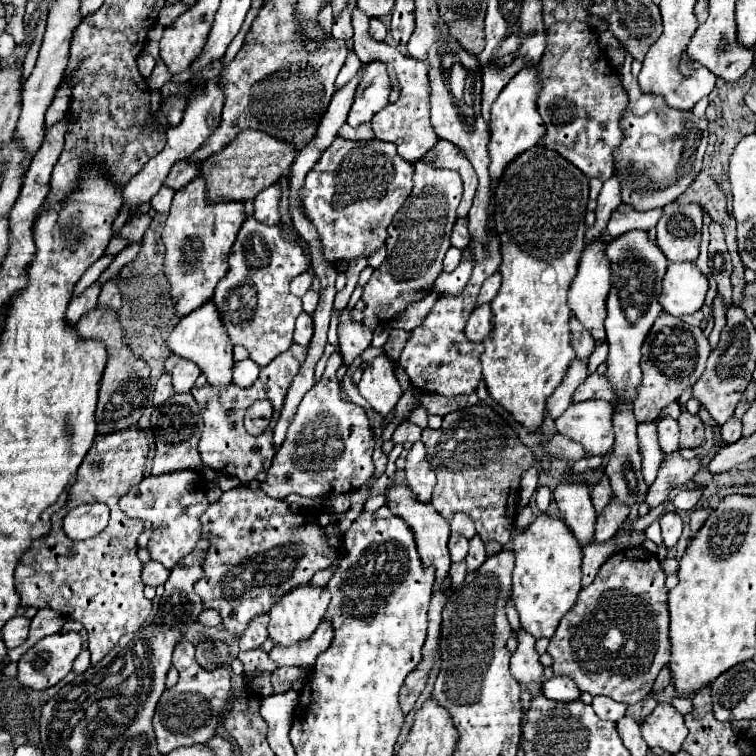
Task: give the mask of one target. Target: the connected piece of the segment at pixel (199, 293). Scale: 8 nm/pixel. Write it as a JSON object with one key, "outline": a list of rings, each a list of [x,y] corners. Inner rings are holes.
{"outline":[[[196,177],[186,187],[176,191],[162,231],[162,241],[166,247],[164,273],[170,283],[168,297],[176,317],[186,317],[212,299],[216,283],[228,271],[228,253],[242,219],[246,219],[246,213],[244,205],[238,201],[206,203],[202,177]]]}

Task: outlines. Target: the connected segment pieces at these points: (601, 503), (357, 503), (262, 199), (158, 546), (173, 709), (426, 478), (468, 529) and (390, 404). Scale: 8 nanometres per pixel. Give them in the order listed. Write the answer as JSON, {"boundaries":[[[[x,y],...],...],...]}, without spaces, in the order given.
{"boundaries":[[[[604,475],[602,481],[598,485],[592,487],[592,505],[596,509],[596,513],[600,513],[610,501],[612,501],[612,489],[610,489],[610,483],[608,483],[608,477]]],[[[362,487],[350,493],[351,508],[348,513],[340,520],[340,537],[343,538],[346,529],[350,527],[350,523],[354,521],[363,511],[364,504],[369,497],[369,488]]],[[[270,185],[264,191],[260,191],[254,199],[254,217],[258,217],[260,223],[274,225],[280,219],[278,199],[280,199],[280,187],[278,185]]],[[[182,469],[178,473],[166,473],[158,477],[144,477],[142,483],[132,487],[120,499],[120,509],[126,517],[142,519],[144,525],[150,527],[152,537],[146,549],[150,553],[150,559],[162,563],[166,569],[172,569],[180,559],[196,549],[196,543],[202,535],[198,519],[208,509],[208,505],[206,483],[194,469]]],[[[180,641],[174,649],[174,667],[180,673],[178,683],[162,693],[154,715],[154,733],[158,741],[158,751],[168,755],[178,747],[188,747],[196,743],[208,743],[218,729],[220,719],[226,713],[228,701],[232,699],[230,671],[218,667],[214,671],[204,671],[194,659],[194,645],[190,641]]],[[[416,441],[406,457],[406,479],[408,479],[408,487],[414,493],[414,497],[420,503],[430,503],[434,485],[436,485],[436,477],[434,471],[430,469],[428,461],[426,461],[426,449],[422,445],[422,441]]],[[[456,515],[456,517],[452,519],[452,531],[458,531],[458,533],[462,533],[462,535],[468,537],[468,539],[476,535],[474,521],[470,521],[470,517],[466,517],[466,515]]],[[[380,355],[366,365],[358,391],[376,413],[388,415],[394,409],[402,397],[402,387],[394,375],[394,365],[386,355]]]]}

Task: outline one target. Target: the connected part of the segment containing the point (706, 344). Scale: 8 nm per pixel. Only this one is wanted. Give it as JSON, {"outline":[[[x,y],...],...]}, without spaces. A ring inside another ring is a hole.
{"outline":[[[662,311],[654,321],[648,337],[642,345],[642,389],[638,389],[638,401],[634,401],[634,417],[638,423],[656,421],[662,407],[676,401],[684,389],[692,387],[704,371],[710,355],[710,341],[700,327],[692,327],[678,317]]]}

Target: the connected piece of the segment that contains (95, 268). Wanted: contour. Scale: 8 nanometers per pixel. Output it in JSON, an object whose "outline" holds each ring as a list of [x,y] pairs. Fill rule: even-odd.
{"outline":[[[104,255],[104,257],[100,257],[96,263],[92,263],[92,265],[86,269],[86,273],[80,277],[80,281],[74,285],[72,297],[78,297],[84,289],[88,289],[88,287],[100,277],[100,273],[110,265],[112,259],[114,259],[114,255]]]}

